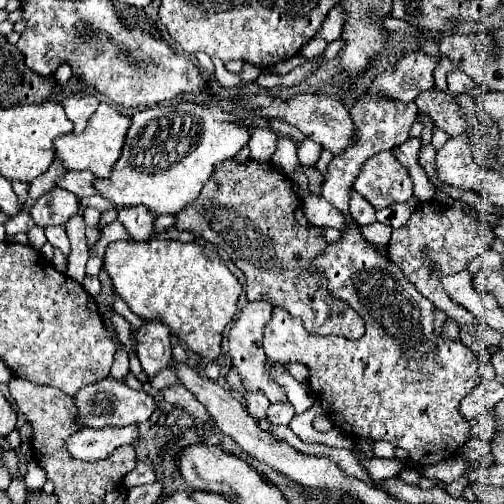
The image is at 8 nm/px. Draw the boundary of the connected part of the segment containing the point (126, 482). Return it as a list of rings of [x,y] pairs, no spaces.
[[[137,462],[137,466],[127,474],[123,476],[123,486],[129,490],[133,486],[143,486],[143,484],[151,484],[155,480],[155,472],[151,466],[143,464],[143,462]]]

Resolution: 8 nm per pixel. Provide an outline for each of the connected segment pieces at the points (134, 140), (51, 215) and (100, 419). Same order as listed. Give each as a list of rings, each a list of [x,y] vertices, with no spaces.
[[[173,102],[145,108],[131,116],[131,128],[127,132],[123,152],[115,162],[115,170],[111,170],[111,176],[107,180],[97,180],[95,190],[105,200],[113,202],[117,208],[141,204],[153,216],[177,214],[185,204],[197,198],[203,184],[213,174],[213,166],[217,162],[233,158],[247,142],[249,142],[249,122],[241,124],[241,118],[237,114],[229,114],[219,108],[205,108],[195,102]]]
[[[53,188],[51,192],[38,198],[31,206],[31,218],[37,226],[63,226],[77,212],[77,198],[63,188]]]
[[[111,378],[89,384],[89,388],[81,388],[73,400],[75,400],[75,406],[77,406],[77,424],[83,426],[83,428],[141,424],[141,422],[147,422],[151,418],[151,414],[159,408],[147,392],[133,390],[125,382],[117,382],[117,380],[111,380]]]

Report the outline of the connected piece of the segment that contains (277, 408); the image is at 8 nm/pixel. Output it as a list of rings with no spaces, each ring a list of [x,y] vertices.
[[[277,402],[271,404],[267,410],[267,422],[271,422],[273,426],[289,426],[289,420],[295,416],[293,404],[291,402]]]

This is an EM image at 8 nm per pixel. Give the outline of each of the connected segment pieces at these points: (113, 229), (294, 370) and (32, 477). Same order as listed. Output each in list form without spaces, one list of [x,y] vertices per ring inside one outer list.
[[[118,220],[105,226],[102,231],[104,232],[101,235],[101,240],[95,246],[95,254],[97,256],[103,256],[105,248],[115,240],[132,240],[131,236],[129,236],[124,226]]]
[[[287,364],[287,370],[297,382],[307,382],[307,378],[309,378],[307,366],[303,366],[303,364]]]
[[[30,460],[27,464],[27,473],[25,475],[25,484],[29,488],[42,490],[47,481],[47,473],[41,468],[35,460]]]

